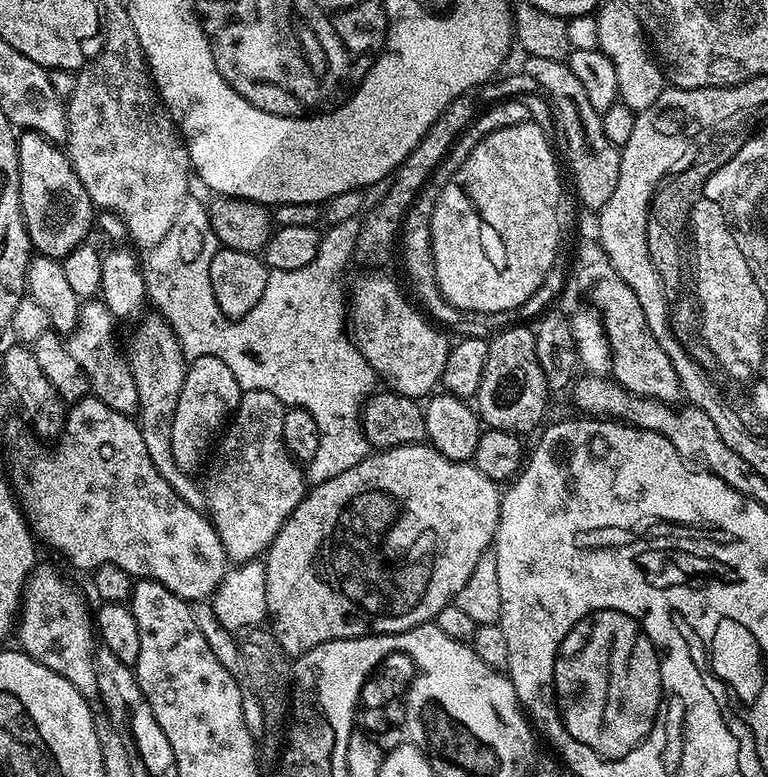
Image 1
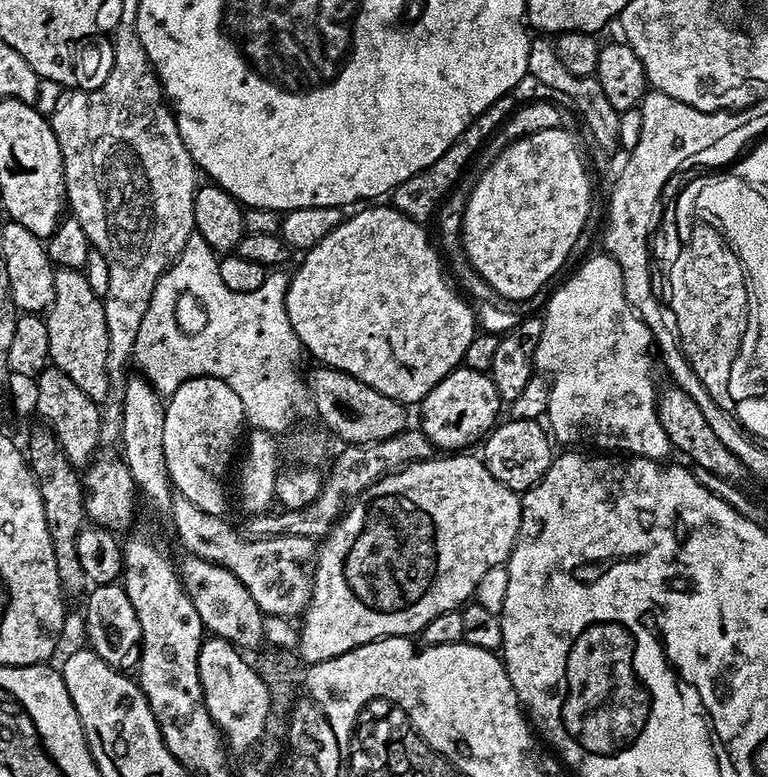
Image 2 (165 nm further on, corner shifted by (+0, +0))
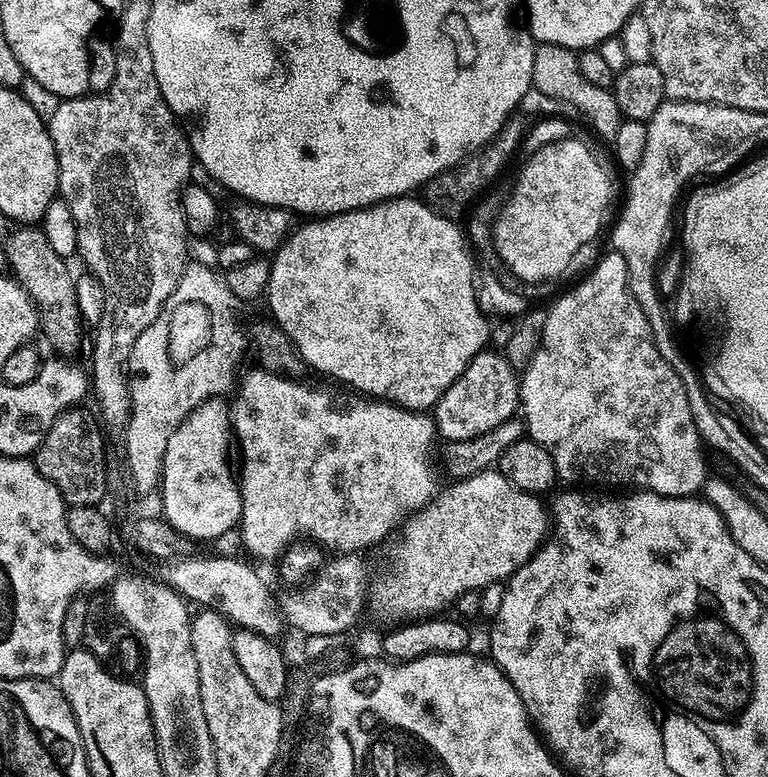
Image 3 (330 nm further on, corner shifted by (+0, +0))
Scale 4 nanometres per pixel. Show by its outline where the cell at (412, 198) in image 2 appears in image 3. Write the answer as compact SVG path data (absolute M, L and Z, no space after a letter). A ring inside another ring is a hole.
M513 114L509 116L508 120L498 130L496 137L489 144L484 145L479 152L461 160L452 168L447 168L444 172L438 173L434 178L430 178L422 189L423 203L433 208L439 216L460 218L464 211L467 213L470 205L477 199L475 196L483 190L484 184L494 183L496 175L507 166L508 159L515 154L516 147L517 150L521 147L526 135L526 123L524 124L524 121L526 120L523 115Z

